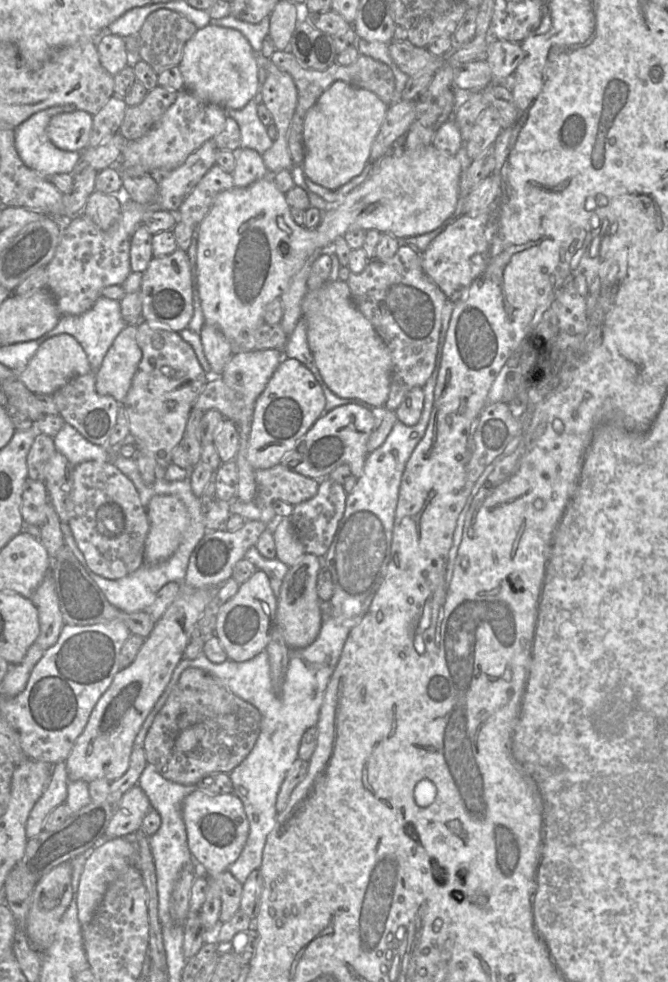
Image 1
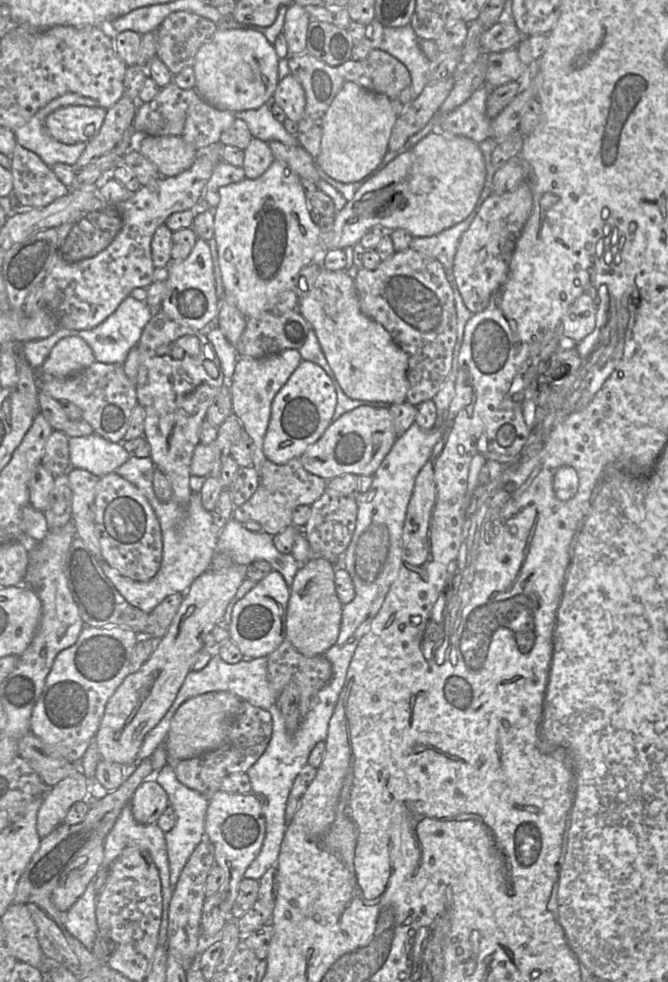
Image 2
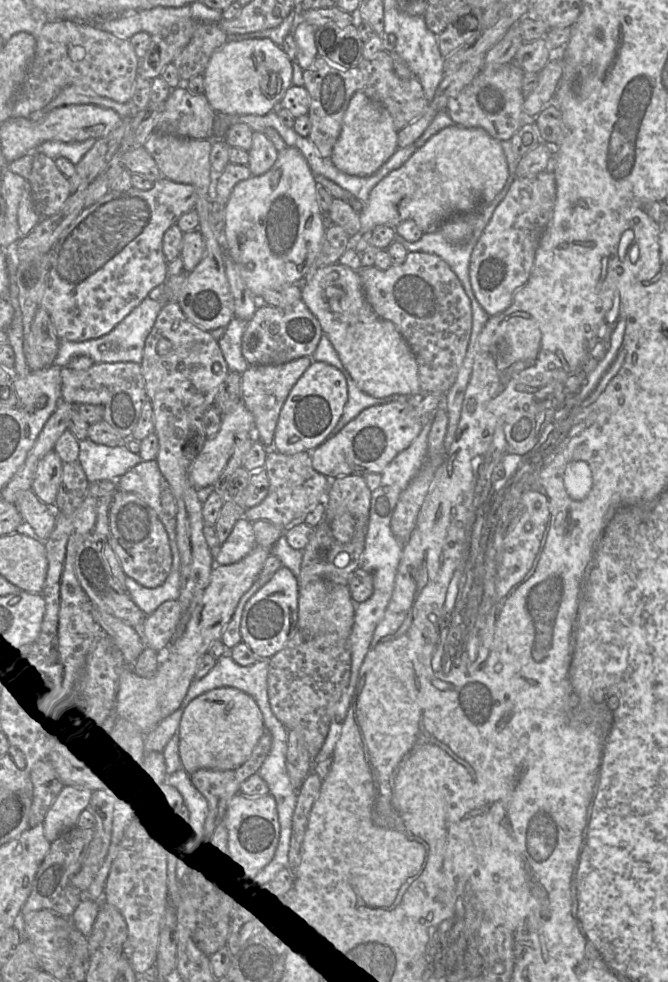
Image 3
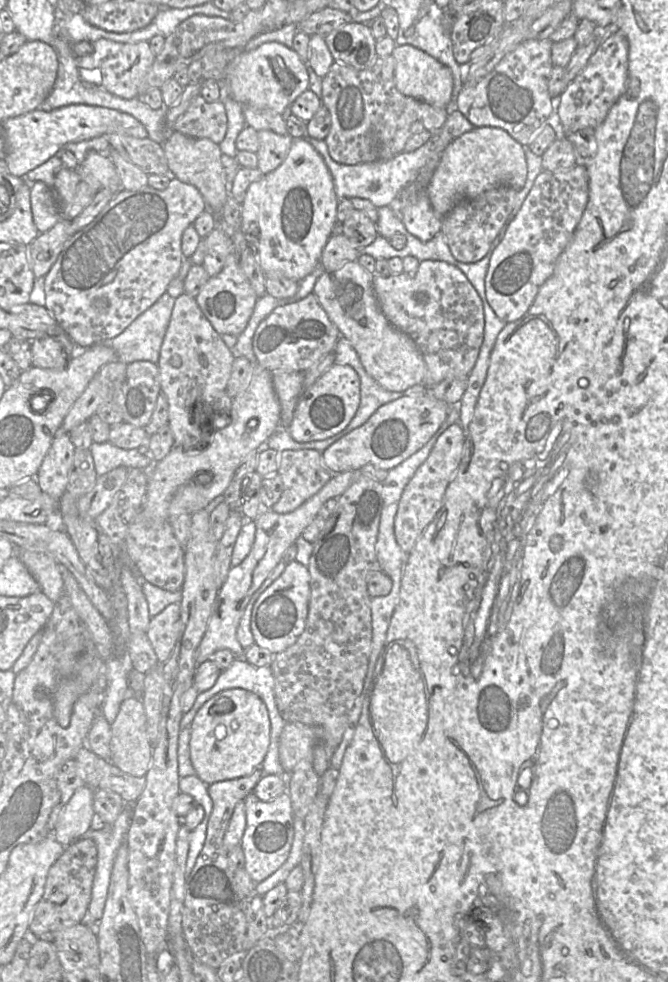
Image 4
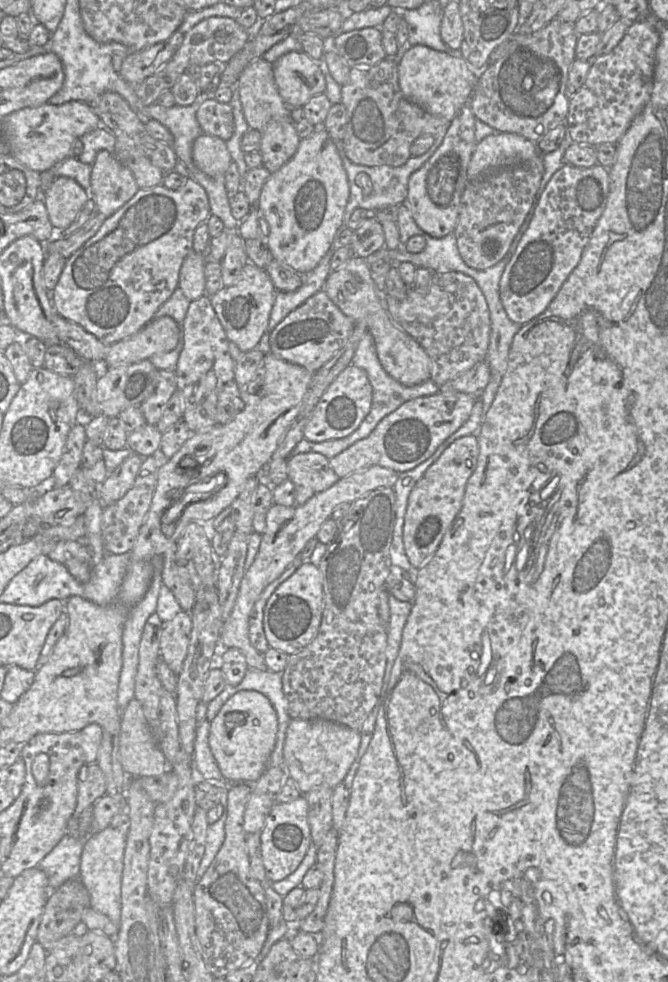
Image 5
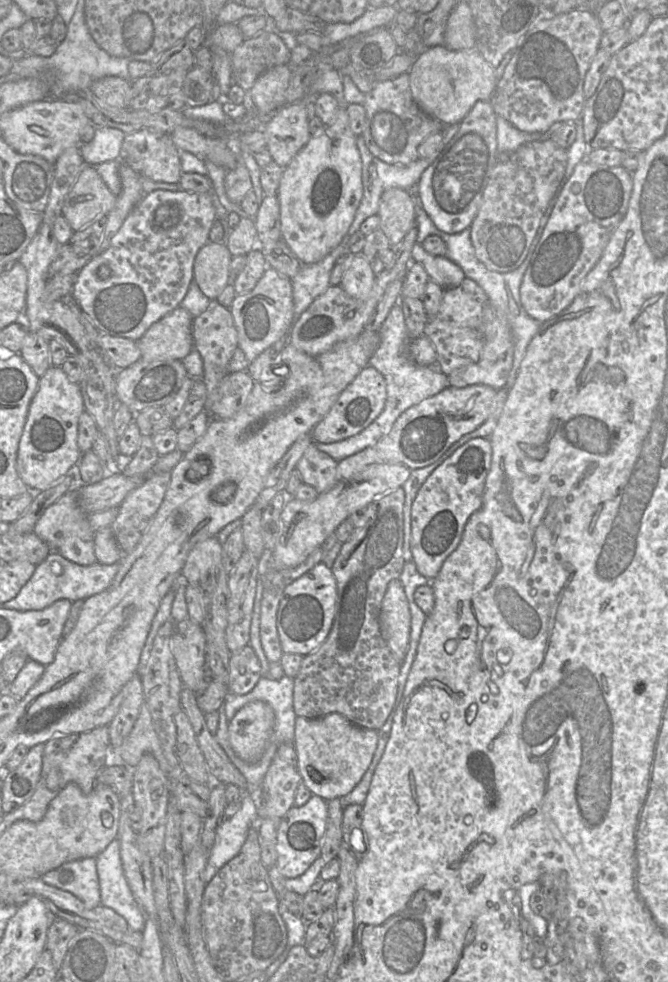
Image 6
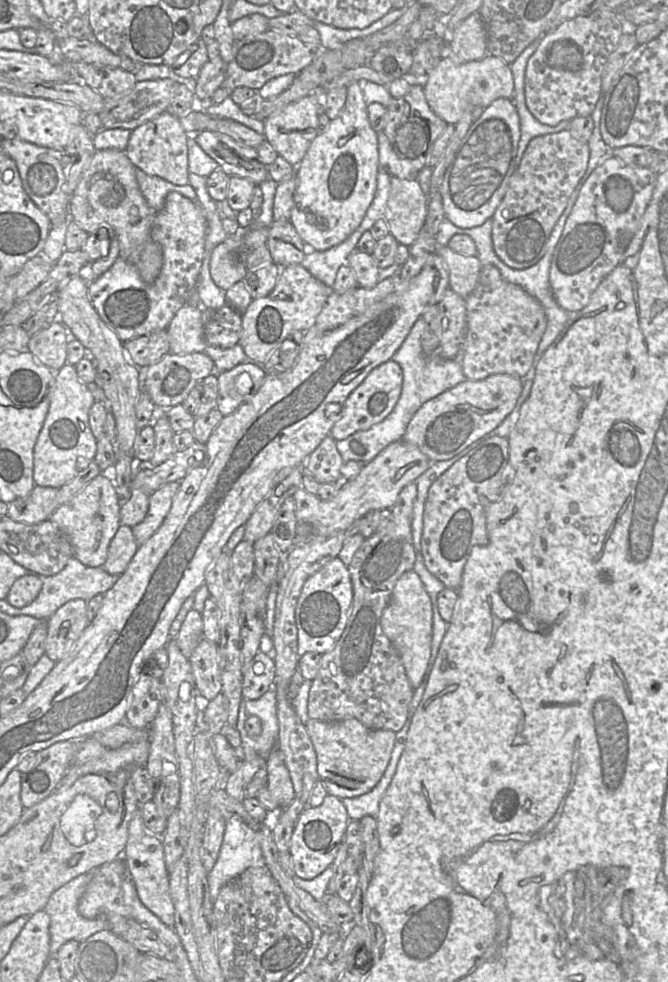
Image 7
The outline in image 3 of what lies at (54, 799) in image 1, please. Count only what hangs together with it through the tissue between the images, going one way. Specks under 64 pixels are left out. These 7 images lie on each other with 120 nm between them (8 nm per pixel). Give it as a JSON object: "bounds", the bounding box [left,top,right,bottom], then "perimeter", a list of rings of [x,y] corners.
{"bounds":[44,786,93,842],"perimeter":[[[65,786],[50,809],[44,822],[44,834],[53,842],[66,830],[76,827],[81,812],[89,808],[93,791],[75,786]]]}

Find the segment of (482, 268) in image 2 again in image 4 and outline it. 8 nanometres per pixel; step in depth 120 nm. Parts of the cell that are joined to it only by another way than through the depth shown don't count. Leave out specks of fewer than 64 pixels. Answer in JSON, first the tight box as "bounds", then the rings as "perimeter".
{"bounds":[485,164,589,323],"perimeter":[[[584,164],[542,171],[523,201],[520,209],[508,223],[504,236],[494,248],[485,277],[486,297],[496,315],[506,323],[522,318],[533,304],[540,287],[549,279],[555,264],[570,243],[583,216],[589,199],[589,175]]]}

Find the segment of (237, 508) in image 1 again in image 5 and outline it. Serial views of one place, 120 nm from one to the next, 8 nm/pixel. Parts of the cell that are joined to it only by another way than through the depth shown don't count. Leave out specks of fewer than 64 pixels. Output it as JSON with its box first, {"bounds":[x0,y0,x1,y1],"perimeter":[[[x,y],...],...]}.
{"bounds":[286,453,339,506],"perimeter":[[[320,453],[292,454],[286,462],[288,479],[295,487],[295,506],[303,505],[339,479],[331,468],[329,459]]]}

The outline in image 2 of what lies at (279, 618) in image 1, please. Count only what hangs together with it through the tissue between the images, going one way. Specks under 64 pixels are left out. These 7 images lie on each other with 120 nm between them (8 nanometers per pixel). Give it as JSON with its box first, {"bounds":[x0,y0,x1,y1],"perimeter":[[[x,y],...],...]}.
{"bounds":[285,558,343,656],"perimeter":[[[312,558],[301,564],[290,586],[285,639],[304,656],[323,655],[339,636],[343,604],[336,593],[335,570],[334,565],[326,559]]]}

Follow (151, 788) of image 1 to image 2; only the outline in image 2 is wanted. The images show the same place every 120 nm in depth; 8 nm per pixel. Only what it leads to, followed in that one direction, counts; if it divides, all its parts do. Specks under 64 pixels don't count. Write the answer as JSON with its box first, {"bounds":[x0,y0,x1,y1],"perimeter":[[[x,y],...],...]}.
{"bounds":[148,765,208,890],"perimeter":[[[166,765],[159,771],[153,770],[151,775],[148,776],[148,781],[157,782],[166,791],[169,806],[174,809],[175,813],[175,825],[170,831],[165,833],[170,870],[170,885],[174,890],[188,858],[205,837],[205,816],[208,801],[199,792],[181,784],[170,765]]]}

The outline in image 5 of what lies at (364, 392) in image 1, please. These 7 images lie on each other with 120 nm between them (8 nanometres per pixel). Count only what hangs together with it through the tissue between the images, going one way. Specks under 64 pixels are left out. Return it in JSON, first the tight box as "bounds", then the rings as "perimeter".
{"bounds":[322,255,430,386],"perimeter":[[[354,255],[337,270],[331,271],[322,288],[335,305],[356,323],[364,323],[373,336],[377,356],[384,370],[406,386],[417,385],[430,377],[430,358],[423,347],[403,331],[386,308],[368,262]]]}

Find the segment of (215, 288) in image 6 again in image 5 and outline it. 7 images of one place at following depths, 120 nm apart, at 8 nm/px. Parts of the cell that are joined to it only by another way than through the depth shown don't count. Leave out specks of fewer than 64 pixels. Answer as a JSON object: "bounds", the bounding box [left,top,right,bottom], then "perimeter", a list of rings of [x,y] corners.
{"bounds":[178,252,205,301],"perimeter":[[[191,252],[183,261],[178,288],[190,301],[196,300],[205,294],[204,253]]]}

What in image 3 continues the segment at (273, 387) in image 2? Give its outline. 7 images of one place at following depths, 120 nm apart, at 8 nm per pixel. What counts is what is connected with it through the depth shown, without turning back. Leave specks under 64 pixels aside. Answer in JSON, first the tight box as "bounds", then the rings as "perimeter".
{"bounds":[241,357,313,450],"perimeter":[[[301,357],[284,364],[250,365],[241,373],[241,402],[254,416],[254,435],[268,450],[273,449],[273,436],[281,408],[291,389],[313,362],[311,357]]]}

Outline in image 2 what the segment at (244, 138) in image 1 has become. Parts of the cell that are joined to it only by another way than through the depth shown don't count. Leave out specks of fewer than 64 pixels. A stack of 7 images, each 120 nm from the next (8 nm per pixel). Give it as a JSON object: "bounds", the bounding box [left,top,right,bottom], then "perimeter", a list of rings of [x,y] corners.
{"bounds":[233,102,300,147],"perimeter":[[[271,102],[263,104],[255,110],[245,110],[233,113],[234,118],[243,120],[253,138],[264,142],[277,140],[288,147],[300,145],[296,136],[291,135],[283,124],[274,119],[271,110]]]}

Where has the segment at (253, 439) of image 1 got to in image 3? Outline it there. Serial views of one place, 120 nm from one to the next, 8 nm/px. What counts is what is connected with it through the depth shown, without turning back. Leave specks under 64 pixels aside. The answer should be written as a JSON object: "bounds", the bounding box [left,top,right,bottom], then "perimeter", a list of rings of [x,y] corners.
{"bounds":[272,361,348,454],"perimeter":[[[313,361],[291,389],[275,428],[272,448],[282,454],[312,451],[322,444],[336,427],[348,400],[345,375],[322,361]]]}

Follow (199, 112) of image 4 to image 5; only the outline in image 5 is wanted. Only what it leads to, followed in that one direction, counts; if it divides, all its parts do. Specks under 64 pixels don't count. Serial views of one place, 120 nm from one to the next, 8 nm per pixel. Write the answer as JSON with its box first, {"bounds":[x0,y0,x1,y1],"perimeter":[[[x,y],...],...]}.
{"bounds":[196,97,234,141],"perimeter":[[[205,97],[196,112],[196,119],[206,135],[227,141],[234,131],[233,111],[229,103]]]}

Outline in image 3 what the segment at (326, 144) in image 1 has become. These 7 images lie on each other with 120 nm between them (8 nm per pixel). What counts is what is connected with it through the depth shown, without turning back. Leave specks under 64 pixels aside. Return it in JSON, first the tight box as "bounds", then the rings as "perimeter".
{"bounds":[331,92,397,177],"perimeter":[[[356,92],[345,112],[331,162],[342,172],[359,177],[375,174],[397,151],[397,130],[389,111],[362,92]]]}

